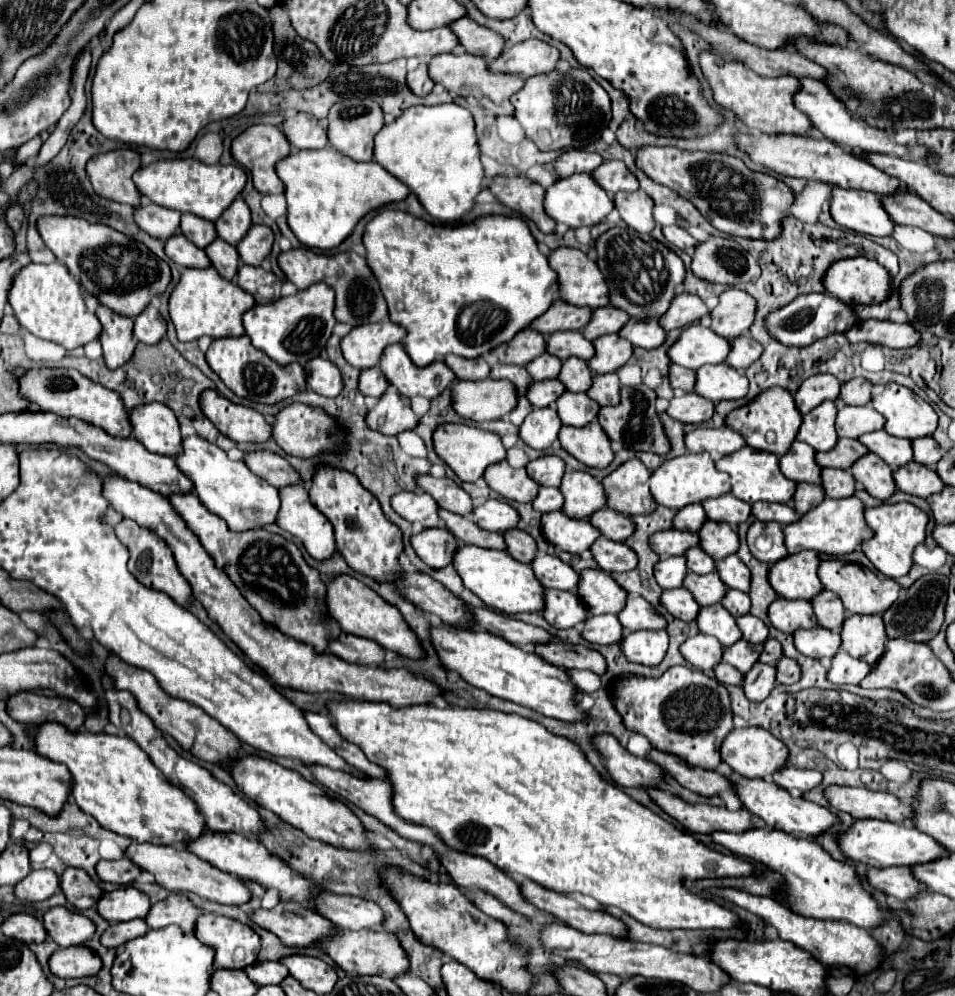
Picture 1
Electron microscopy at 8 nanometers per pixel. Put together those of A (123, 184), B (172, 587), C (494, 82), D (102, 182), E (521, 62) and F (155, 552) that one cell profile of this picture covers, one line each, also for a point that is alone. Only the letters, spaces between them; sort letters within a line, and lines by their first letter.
A D
B F
C
E

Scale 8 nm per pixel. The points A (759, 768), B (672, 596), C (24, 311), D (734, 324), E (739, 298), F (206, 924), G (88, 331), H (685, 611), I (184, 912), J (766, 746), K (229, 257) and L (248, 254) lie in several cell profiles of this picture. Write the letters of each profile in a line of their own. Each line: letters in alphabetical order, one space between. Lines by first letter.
A J
B H
C G
D E
F
I
K
L

